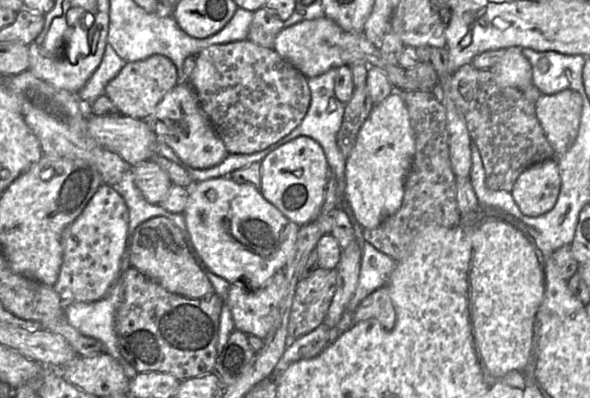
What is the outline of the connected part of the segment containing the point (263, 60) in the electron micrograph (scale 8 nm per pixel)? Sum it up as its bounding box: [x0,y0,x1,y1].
[187,39,310,154]

